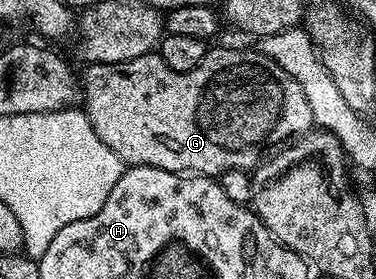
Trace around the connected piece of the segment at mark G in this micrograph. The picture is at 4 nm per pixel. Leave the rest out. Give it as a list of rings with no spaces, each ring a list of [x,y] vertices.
[[[256,48],[209,49],[202,64],[190,68],[190,72],[174,72],[156,52],[121,63],[93,62],[83,68],[84,75],[81,73],[78,78],[83,112],[94,132],[98,132],[98,140],[128,166],[162,168],[166,172],[192,176],[219,176],[227,170],[252,172],[265,157],[264,150],[303,136],[314,126],[310,104],[298,82]]]

